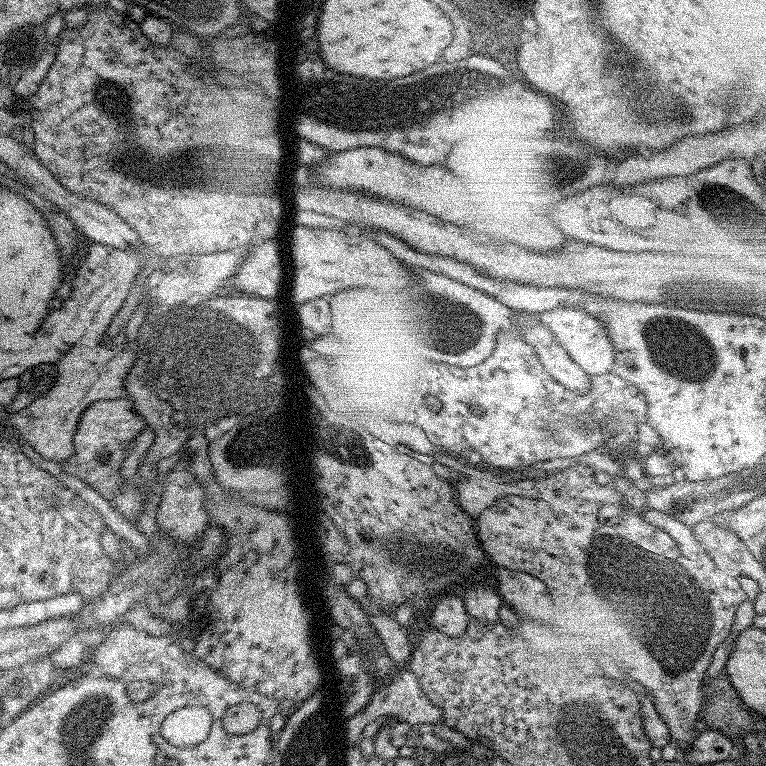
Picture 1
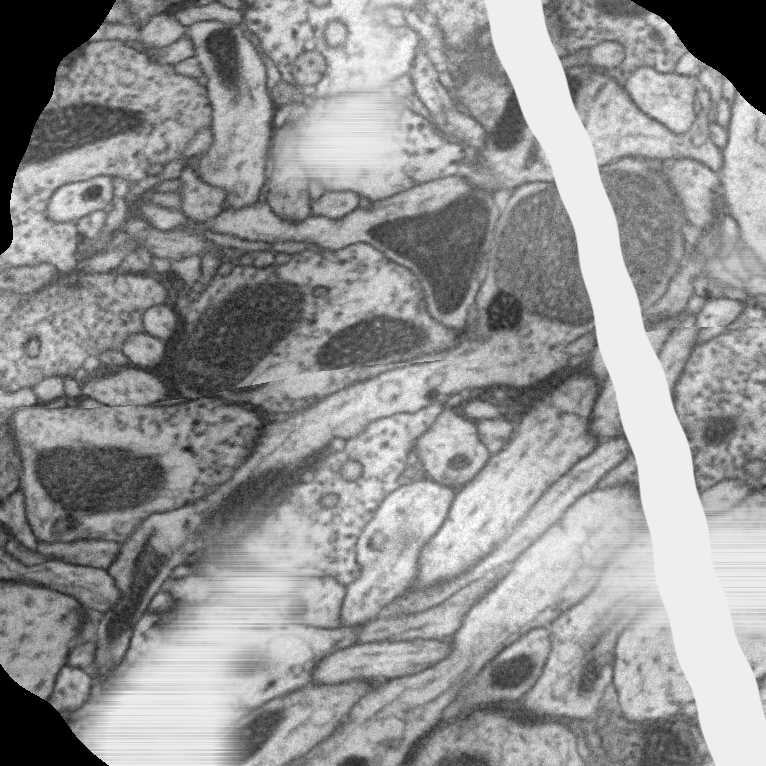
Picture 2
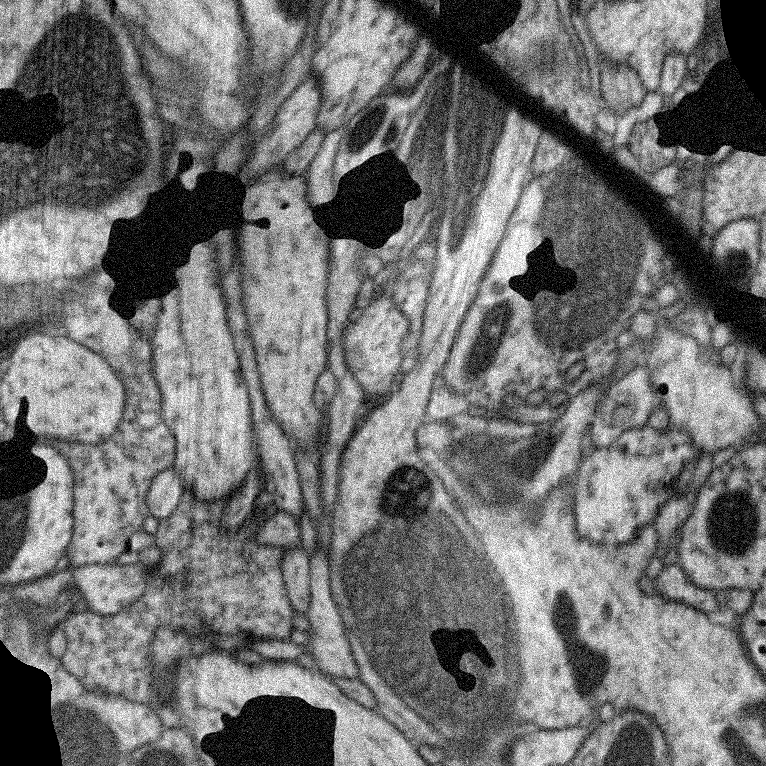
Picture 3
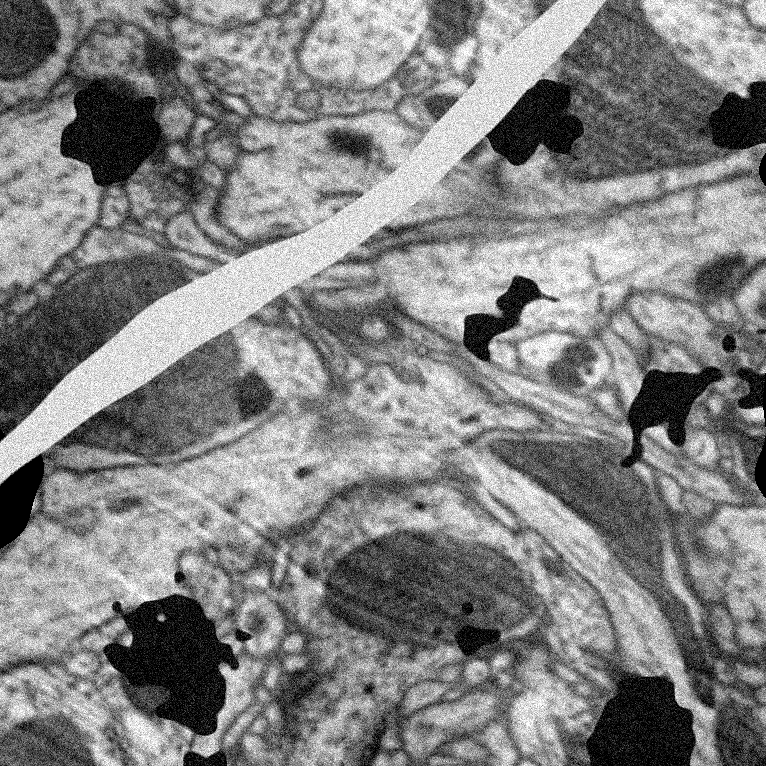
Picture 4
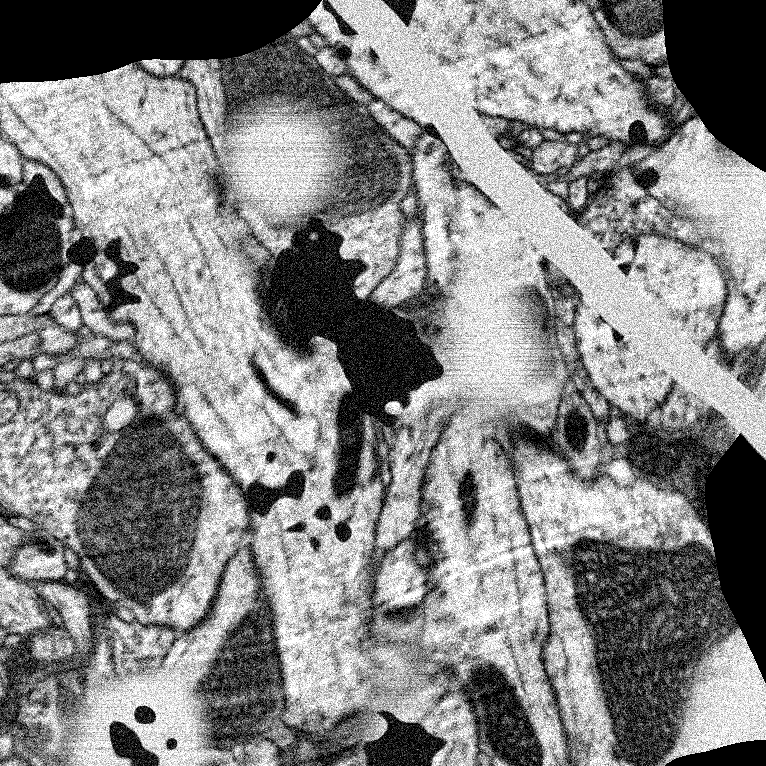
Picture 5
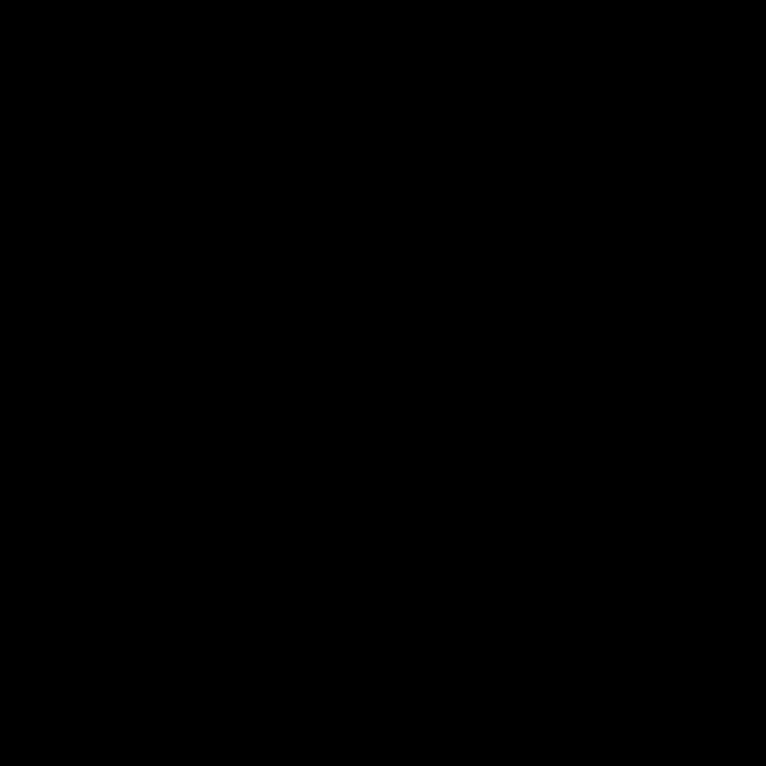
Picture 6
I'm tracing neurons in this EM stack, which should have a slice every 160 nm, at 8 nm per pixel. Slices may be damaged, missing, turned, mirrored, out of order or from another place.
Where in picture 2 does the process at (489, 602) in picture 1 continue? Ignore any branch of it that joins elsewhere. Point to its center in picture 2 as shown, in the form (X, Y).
(143, 349)

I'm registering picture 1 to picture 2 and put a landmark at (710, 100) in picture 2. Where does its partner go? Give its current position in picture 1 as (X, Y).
(15, 397)

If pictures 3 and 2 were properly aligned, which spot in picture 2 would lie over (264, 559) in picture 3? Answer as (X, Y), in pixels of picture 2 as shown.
(728, 369)

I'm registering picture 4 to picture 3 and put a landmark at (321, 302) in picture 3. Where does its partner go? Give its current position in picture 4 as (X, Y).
(436, 316)

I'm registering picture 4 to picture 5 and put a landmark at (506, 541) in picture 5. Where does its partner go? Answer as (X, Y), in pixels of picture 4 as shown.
(524, 259)

